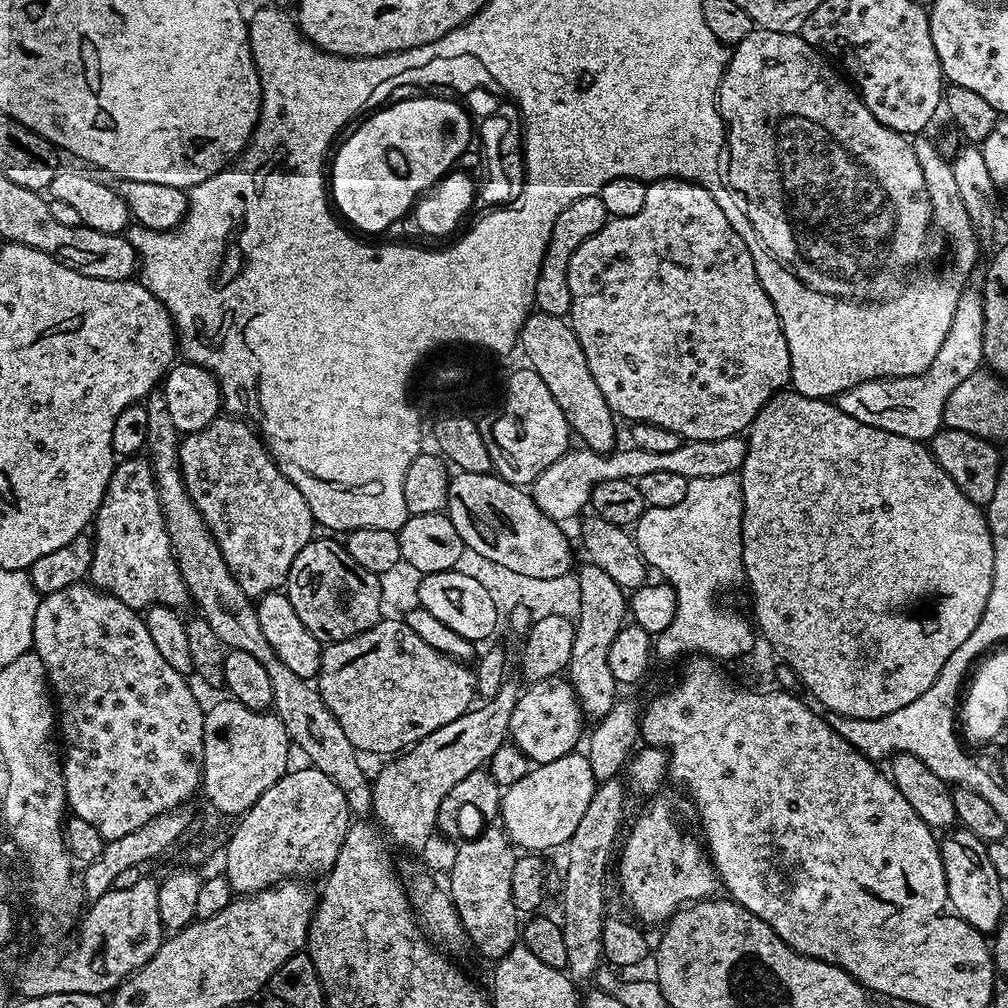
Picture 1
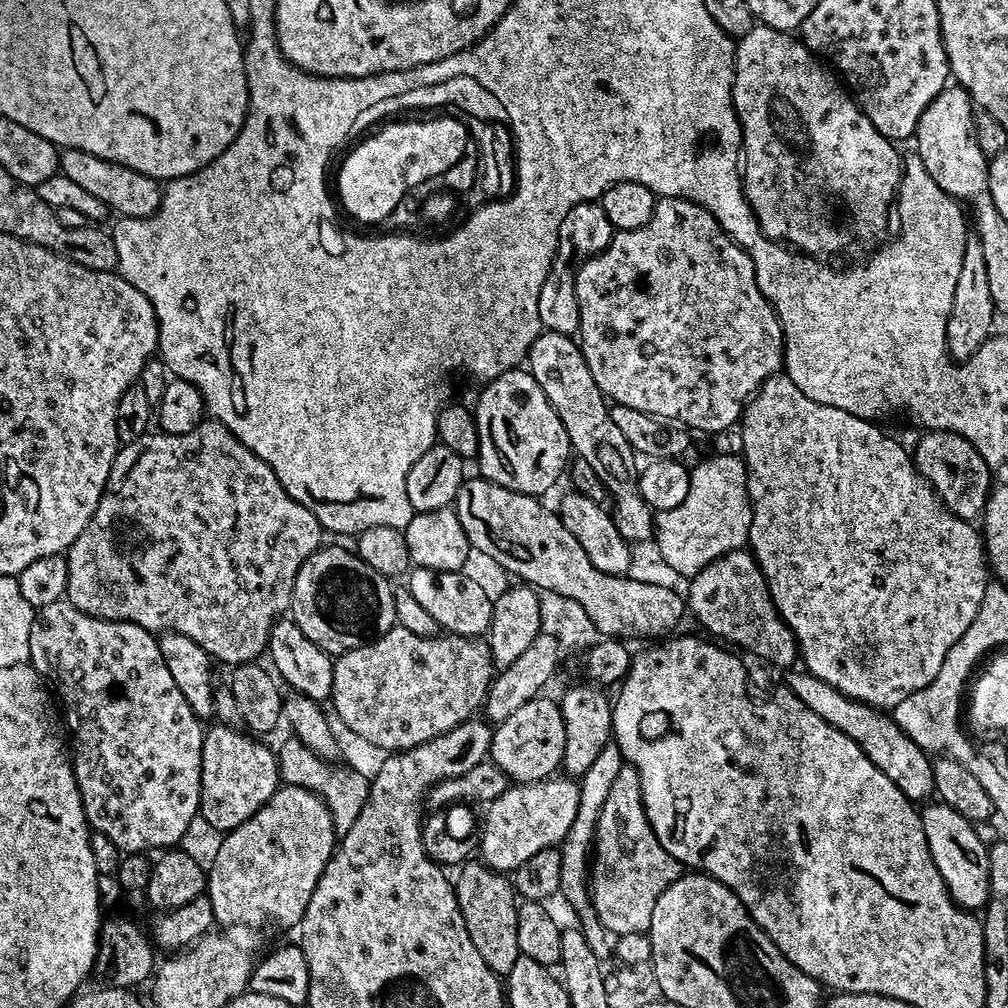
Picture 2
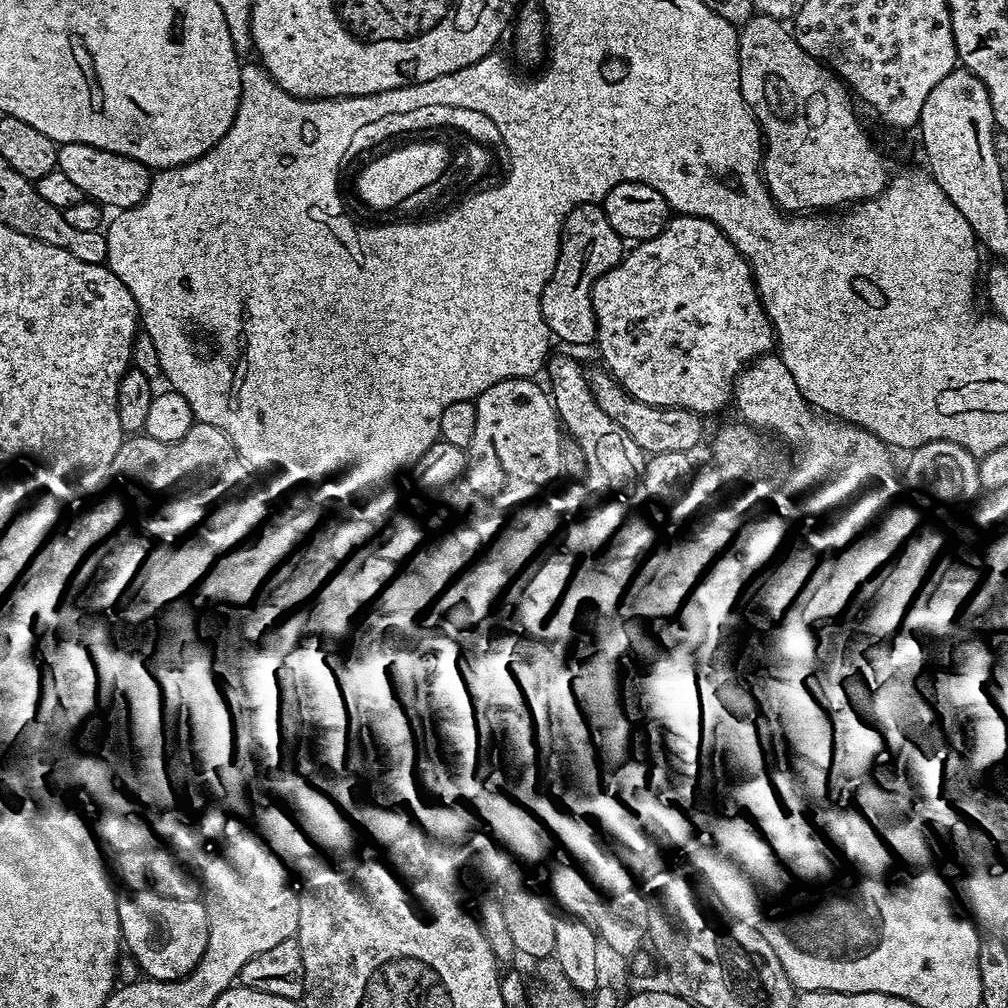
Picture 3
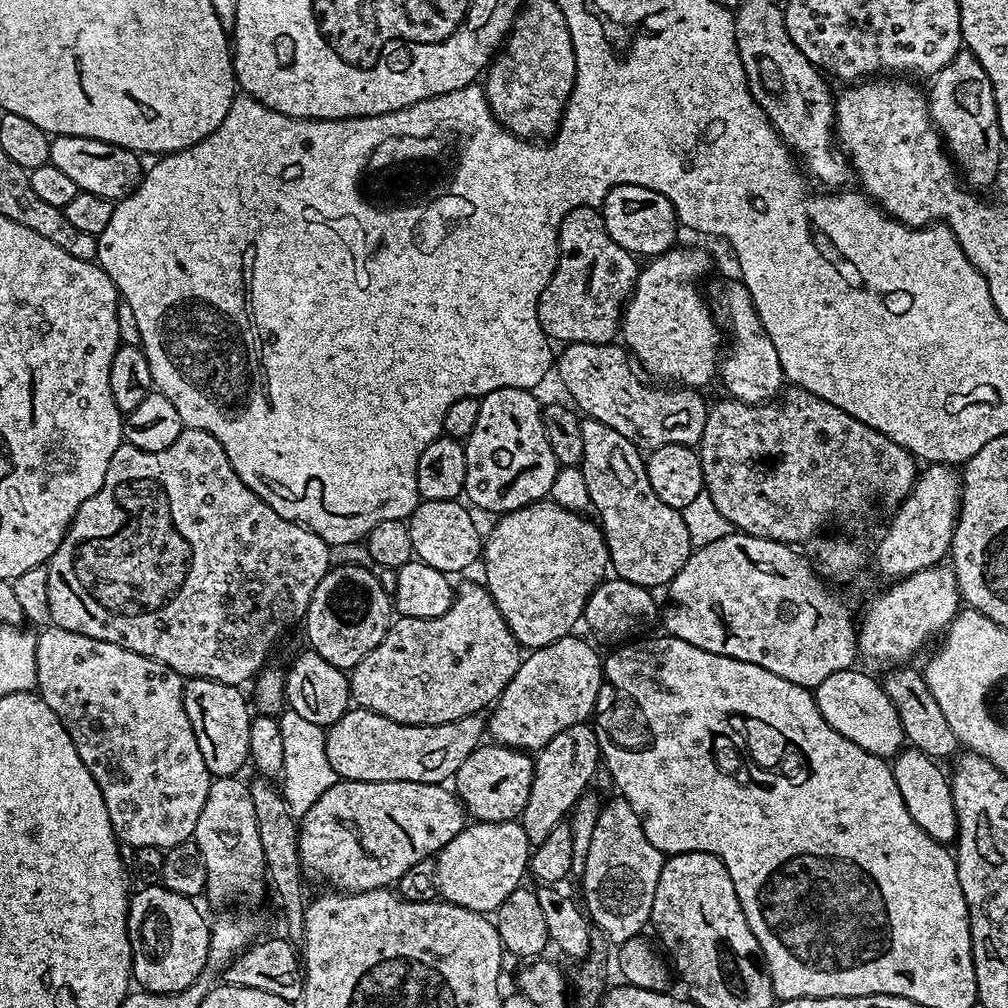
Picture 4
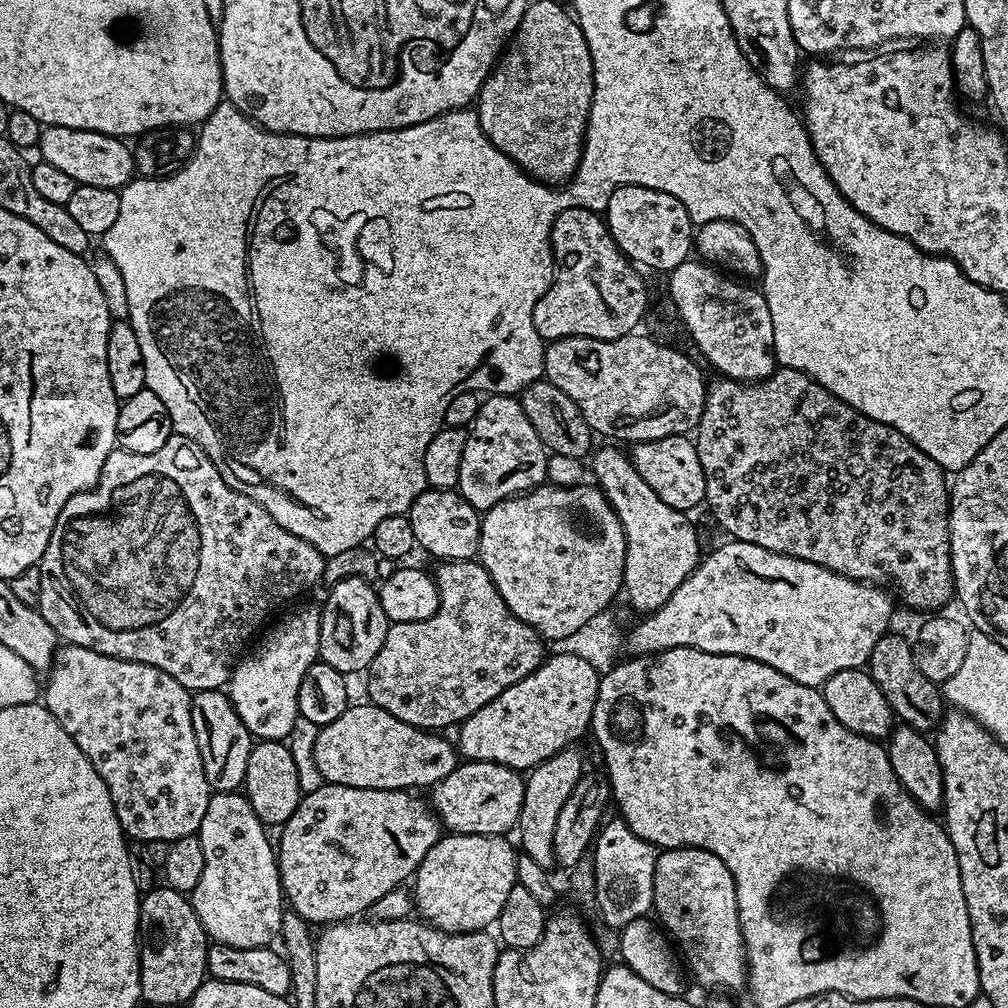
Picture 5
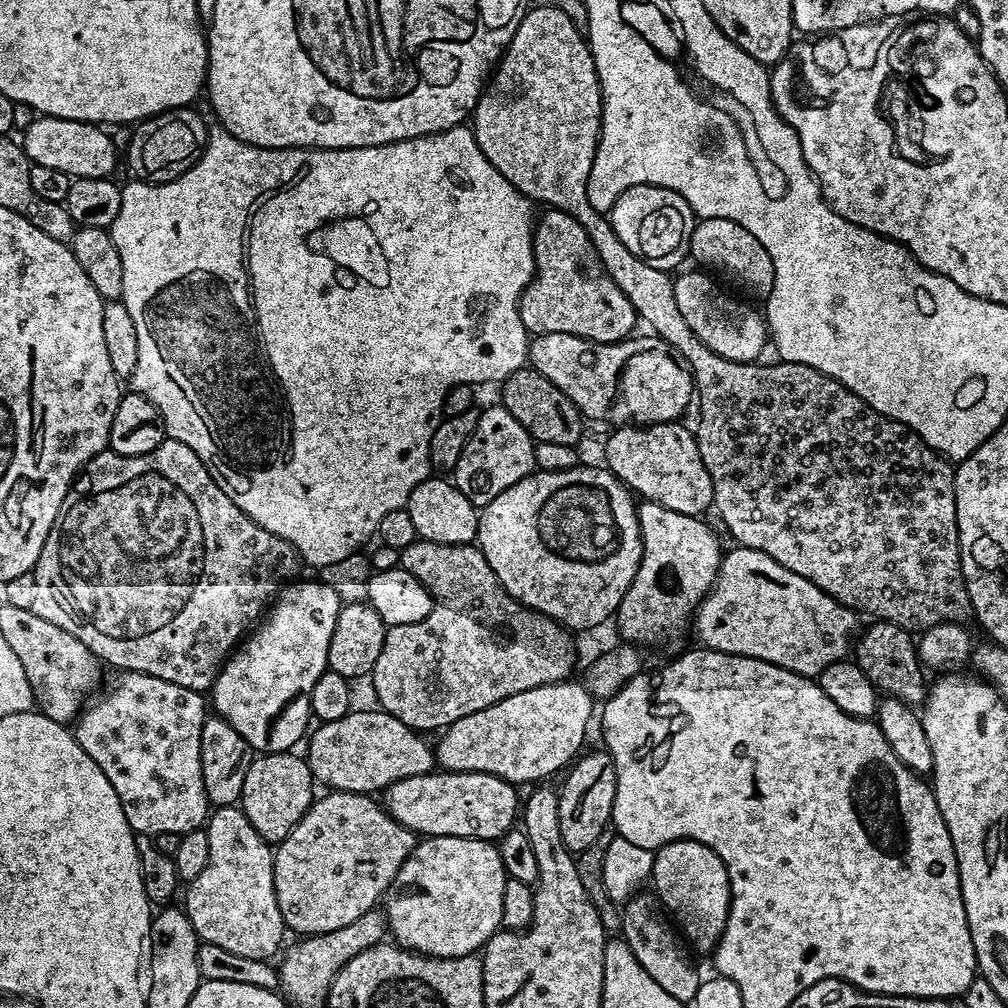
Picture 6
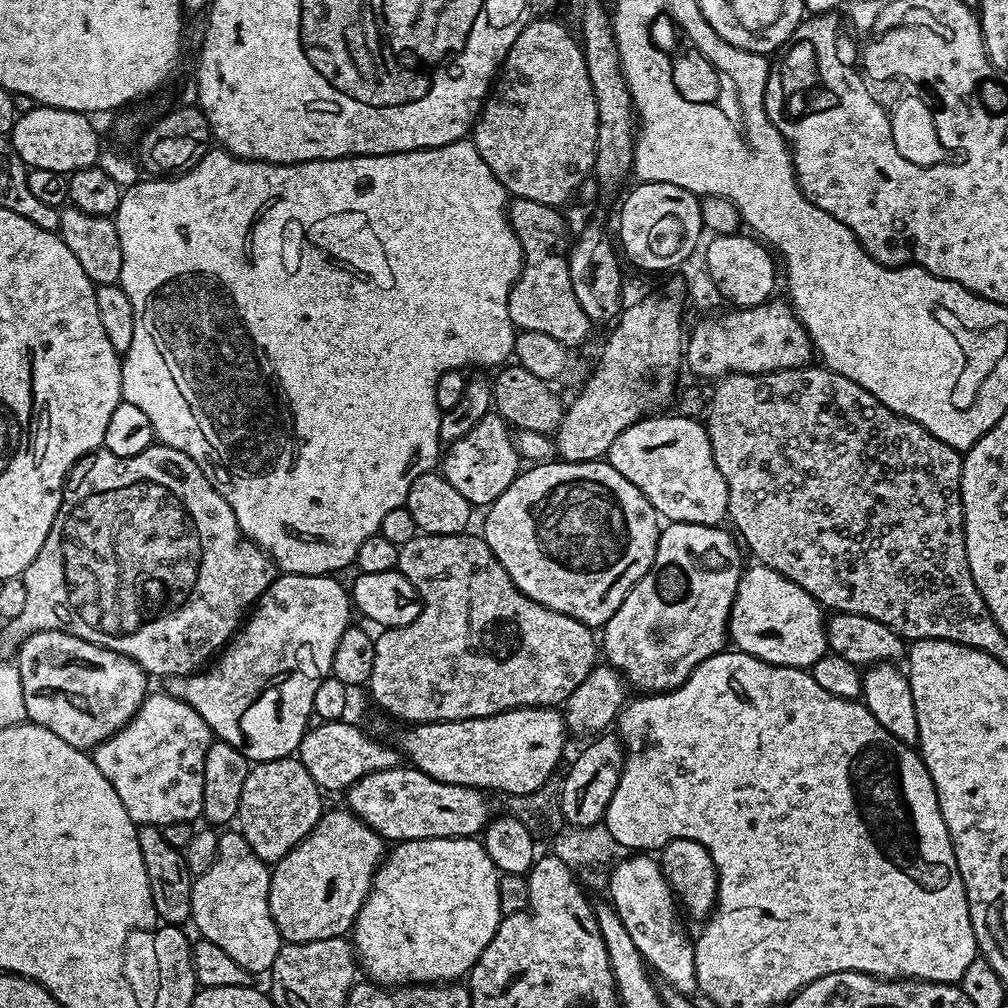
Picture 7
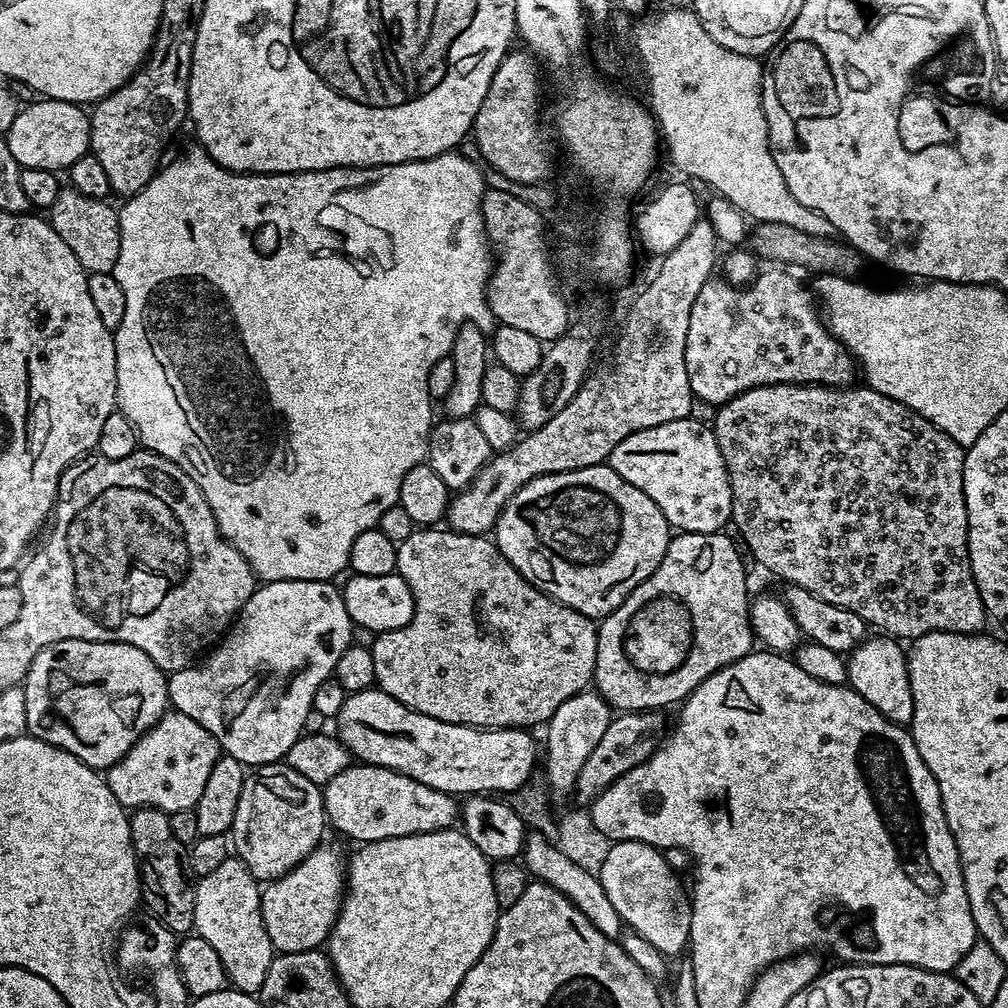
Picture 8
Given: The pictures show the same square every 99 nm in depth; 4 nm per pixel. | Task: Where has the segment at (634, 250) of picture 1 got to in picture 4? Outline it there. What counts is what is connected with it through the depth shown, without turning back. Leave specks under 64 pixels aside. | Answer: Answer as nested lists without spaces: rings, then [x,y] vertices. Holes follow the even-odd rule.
[[[673,246],[660,256],[651,257],[645,263],[648,265],[645,268],[643,265],[639,269],[632,295],[629,296],[628,303],[624,306],[619,335],[631,359],[641,369],[644,367],[653,376],[651,377],[653,381],[663,382],[668,386],[704,390],[704,387],[711,380],[715,381],[718,376],[718,361],[722,356],[722,332],[716,319],[712,317],[712,310],[708,306],[705,293],[701,289],[700,292],[696,289],[696,283],[700,279],[703,281],[709,275],[707,274],[708,256],[700,248],[680,247]]]

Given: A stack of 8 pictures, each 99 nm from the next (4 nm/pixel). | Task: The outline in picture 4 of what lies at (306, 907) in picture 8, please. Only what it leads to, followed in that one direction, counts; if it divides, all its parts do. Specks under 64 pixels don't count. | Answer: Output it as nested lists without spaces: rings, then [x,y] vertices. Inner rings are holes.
[[[337,779],[336,784],[299,817],[298,827],[297,852],[303,875],[308,880],[321,880],[329,889],[342,892],[369,892],[395,885],[410,869],[423,865],[428,855],[440,853],[466,827],[466,813],[459,796],[444,784]]]

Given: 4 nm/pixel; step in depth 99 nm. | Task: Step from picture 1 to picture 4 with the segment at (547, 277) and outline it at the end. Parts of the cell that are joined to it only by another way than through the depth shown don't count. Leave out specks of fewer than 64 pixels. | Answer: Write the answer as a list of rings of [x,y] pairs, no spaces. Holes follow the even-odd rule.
[[[578,206],[562,218],[558,234],[558,266],[536,303],[538,322],[549,341],[570,344],[610,344],[617,339],[624,306],[636,285],[638,260],[610,234],[599,207]]]

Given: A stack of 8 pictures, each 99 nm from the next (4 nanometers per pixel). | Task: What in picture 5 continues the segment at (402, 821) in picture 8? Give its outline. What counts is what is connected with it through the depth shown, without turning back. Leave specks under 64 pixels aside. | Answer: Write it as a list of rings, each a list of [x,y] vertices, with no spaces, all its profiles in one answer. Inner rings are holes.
[[[469,760],[457,763],[446,778],[432,785],[430,808],[449,833],[469,836],[504,836],[520,822],[525,777],[498,762]]]

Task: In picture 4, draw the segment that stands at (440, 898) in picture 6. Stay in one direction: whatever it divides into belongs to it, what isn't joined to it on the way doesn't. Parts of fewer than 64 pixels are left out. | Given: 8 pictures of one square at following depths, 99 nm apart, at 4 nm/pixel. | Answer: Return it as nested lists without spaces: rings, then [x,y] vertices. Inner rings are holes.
[[[503,820],[493,824],[469,823],[442,849],[435,857],[434,884],[439,895],[450,904],[457,904],[463,908],[469,908],[475,912],[485,914],[495,913],[497,908],[514,894],[516,888],[521,887],[520,880],[530,868],[530,845],[526,838],[526,832],[515,820]]]

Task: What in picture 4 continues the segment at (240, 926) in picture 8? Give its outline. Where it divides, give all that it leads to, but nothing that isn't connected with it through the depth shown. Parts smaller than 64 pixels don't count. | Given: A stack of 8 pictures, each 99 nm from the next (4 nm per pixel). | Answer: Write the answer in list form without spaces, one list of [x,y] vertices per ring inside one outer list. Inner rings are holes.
[[[240,778],[227,781],[229,792],[220,786],[213,786],[206,798],[206,806],[202,806],[202,814],[198,814],[195,841],[198,850],[202,850],[202,858],[206,862],[207,899],[212,899],[220,906],[228,906],[231,900],[252,900],[266,892],[266,873],[261,839],[258,834],[258,822],[255,821],[254,803],[251,802],[249,785]]]

